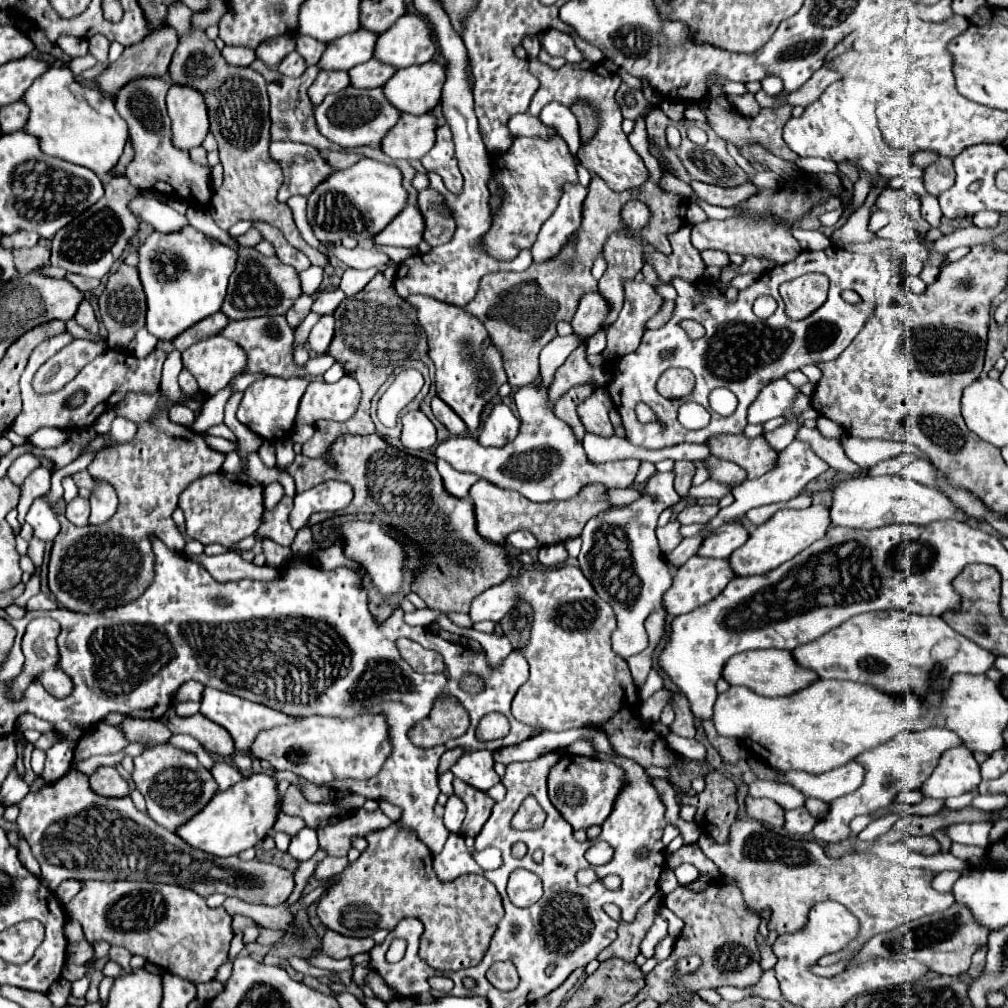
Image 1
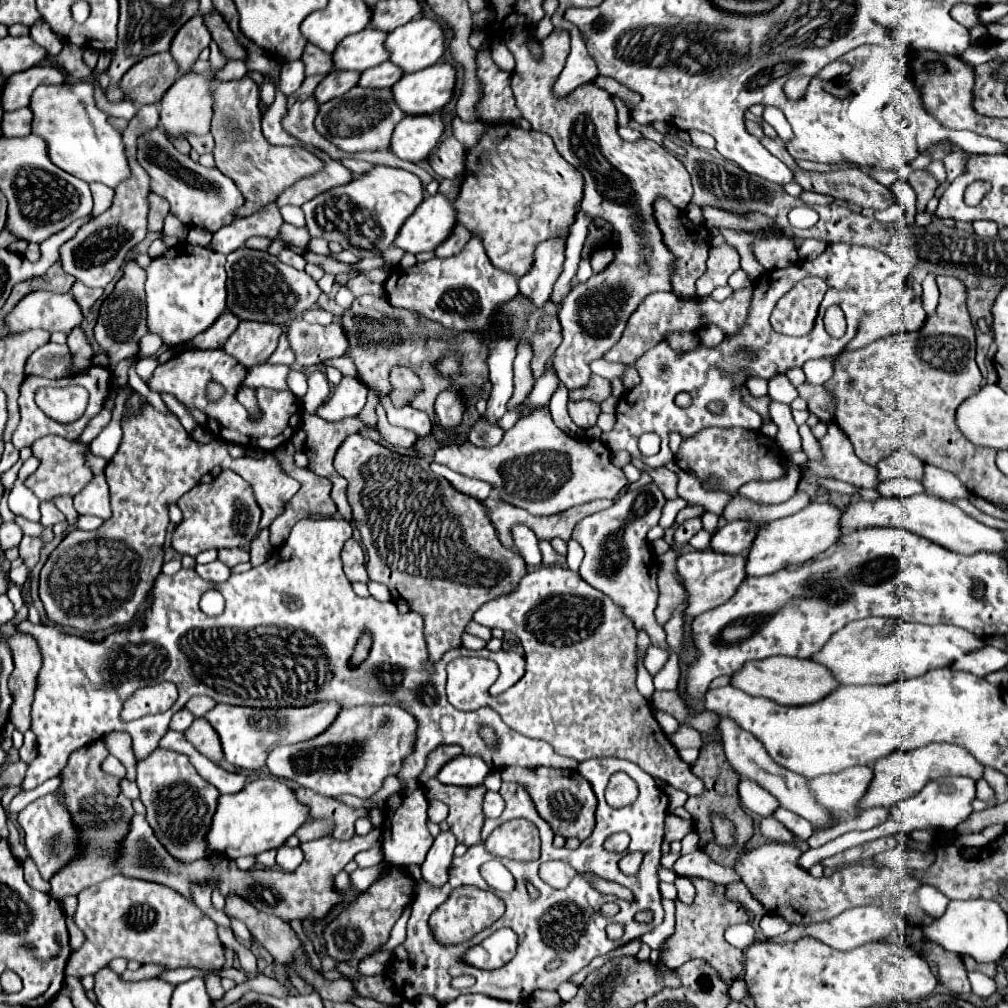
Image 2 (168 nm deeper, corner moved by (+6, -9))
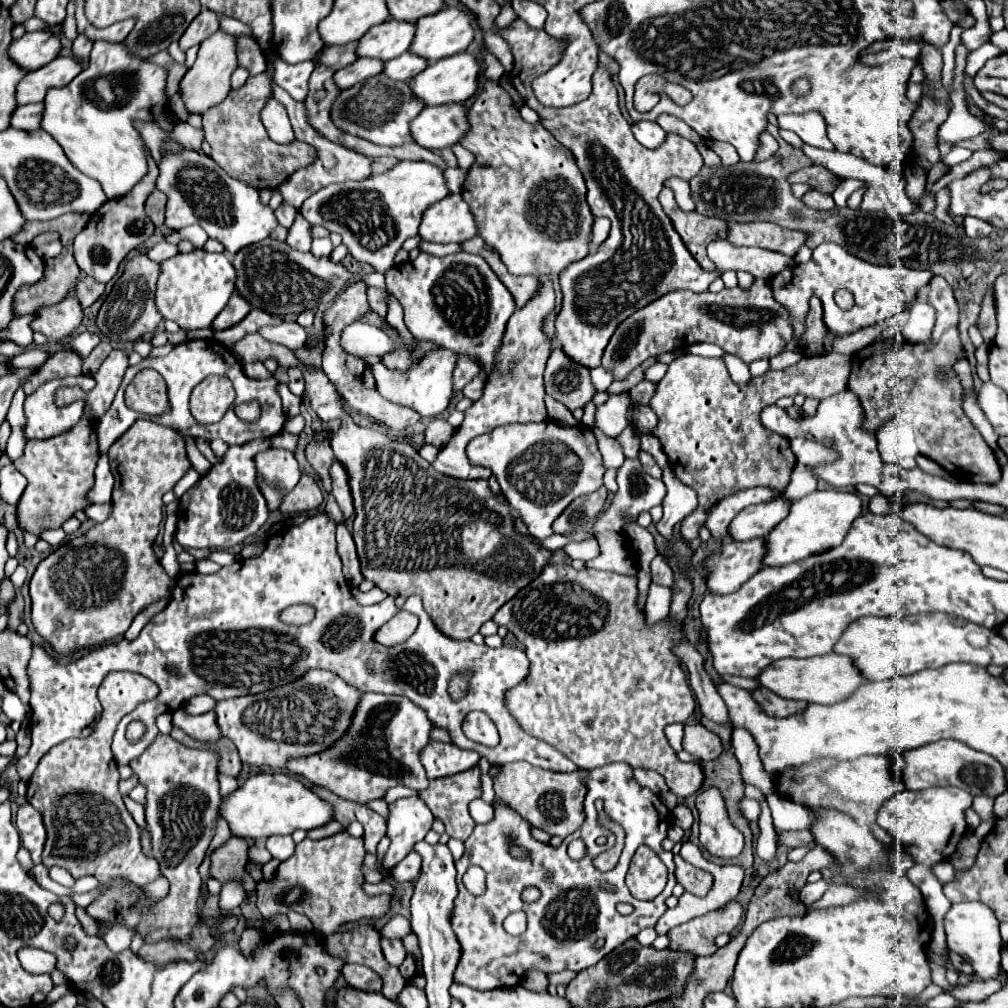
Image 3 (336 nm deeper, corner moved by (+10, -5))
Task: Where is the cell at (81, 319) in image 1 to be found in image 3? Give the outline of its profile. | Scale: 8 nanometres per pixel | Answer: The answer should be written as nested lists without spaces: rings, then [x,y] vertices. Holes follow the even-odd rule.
[[[62,350],[56,352],[52,358],[48,358],[48,362],[38,370],[38,374],[34,374],[26,386],[24,386],[24,394],[30,396],[38,390],[38,386],[42,386],[44,382],[52,380],[52,378],[64,378],[64,376],[78,376],[82,374],[82,358],[70,350]]]

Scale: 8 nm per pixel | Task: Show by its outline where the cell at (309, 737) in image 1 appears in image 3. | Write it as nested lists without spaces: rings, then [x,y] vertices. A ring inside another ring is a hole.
[[[364,694],[360,698],[360,706],[348,730],[348,736],[336,742],[332,750],[324,750],[324,754],[314,754],[312,758],[290,762],[286,768],[308,778],[316,786],[328,788],[346,800],[362,804],[384,798],[386,790],[392,786],[406,786],[420,792],[428,788],[428,778],[416,750],[430,742],[430,730],[432,722],[428,720],[426,712],[408,698]]]

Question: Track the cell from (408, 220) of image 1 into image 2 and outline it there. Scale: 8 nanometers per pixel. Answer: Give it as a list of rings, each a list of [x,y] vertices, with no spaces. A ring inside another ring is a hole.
[[[442,194],[428,196],[404,222],[394,246],[410,254],[434,252],[436,246],[448,238],[452,222],[456,222],[456,210],[452,208],[452,202]]]

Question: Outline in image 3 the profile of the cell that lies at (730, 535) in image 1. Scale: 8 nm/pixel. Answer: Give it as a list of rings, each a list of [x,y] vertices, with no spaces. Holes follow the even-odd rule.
[[[784,496],[772,498],[770,502],[746,506],[730,526],[732,540],[752,540],[752,538],[766,538],[770,530],[782,522],[790,512],[790,500]]]

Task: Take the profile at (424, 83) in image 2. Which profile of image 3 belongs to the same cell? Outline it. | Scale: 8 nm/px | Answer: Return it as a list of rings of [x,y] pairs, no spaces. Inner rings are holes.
[[[462,52],[462,54],[454,54],[450,58],[444,58],[444,60],[430,64],[424,72],[420,72],[416,78],[410,80],[410,86],[412,86],[412,92],[418,98],[424,98],[426,104],[466,102],[468,98],[472,98],[480,90],[480,84],[478,84],[480,70],[482,70],[482,62],[474,54]]]

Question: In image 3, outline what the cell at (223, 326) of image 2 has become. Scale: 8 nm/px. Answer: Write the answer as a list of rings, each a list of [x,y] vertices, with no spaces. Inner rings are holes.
[[[232,294],[232,298],[230,298],[230,302],[226,304],[226,308],[216,316],[216,320],[214,320],[214,330],[226,330],[226,328],[232,328],[232,326],[236,326],[238,322],[242,322],[244,320],[244,316],[248,314],[252,310],[252,306],[250,306],[250,302],[248,300],[244,300],[240,294]]]

